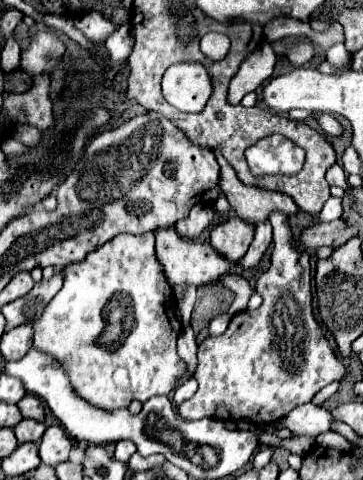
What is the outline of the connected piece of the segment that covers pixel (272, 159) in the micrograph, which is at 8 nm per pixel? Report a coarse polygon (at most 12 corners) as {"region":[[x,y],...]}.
{"region":[[280,134],[245,157],[254,176],[296,174],[304,150]]}

